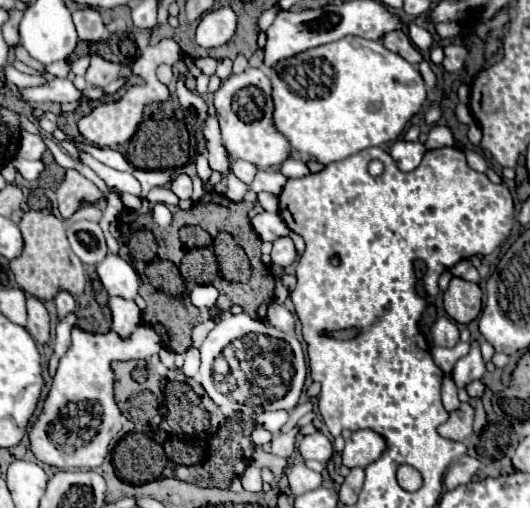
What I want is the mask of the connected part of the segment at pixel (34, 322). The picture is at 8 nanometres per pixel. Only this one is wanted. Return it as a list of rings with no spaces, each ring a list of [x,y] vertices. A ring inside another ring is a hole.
[[[33,296],[27,297],[26,307],[26,329],[28,329],[28,333],[38,343],[50,341],[50,319],[48,319],[48,313],[46,313],[46,308],[42,305],[42,301]]]

